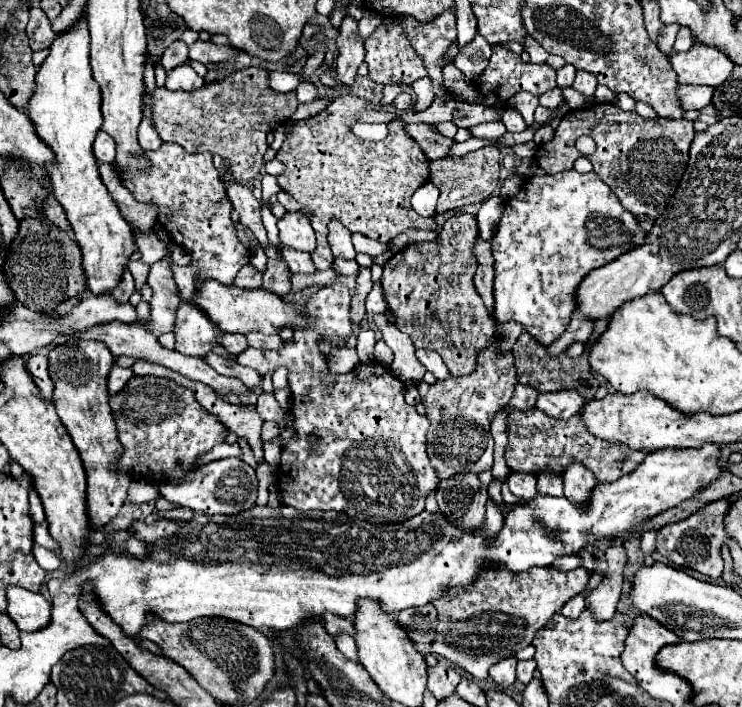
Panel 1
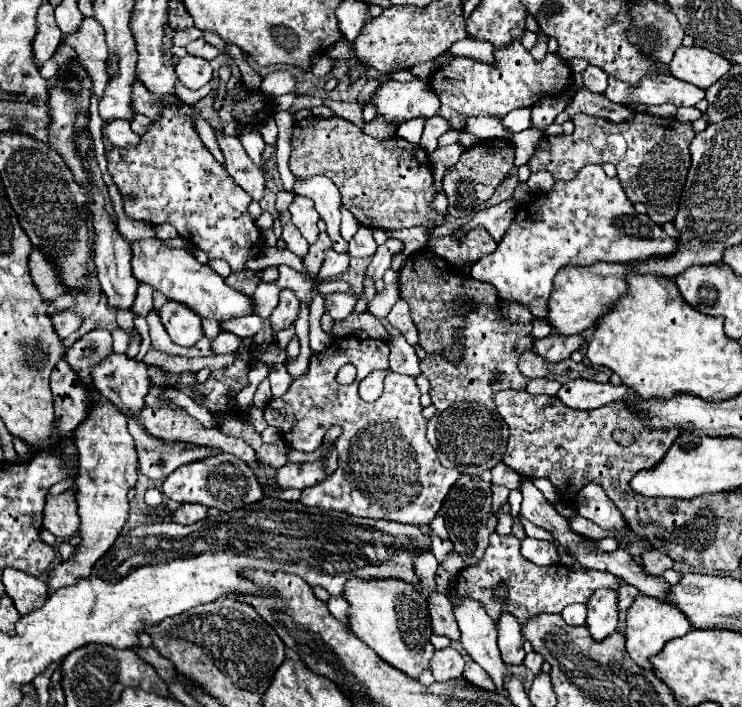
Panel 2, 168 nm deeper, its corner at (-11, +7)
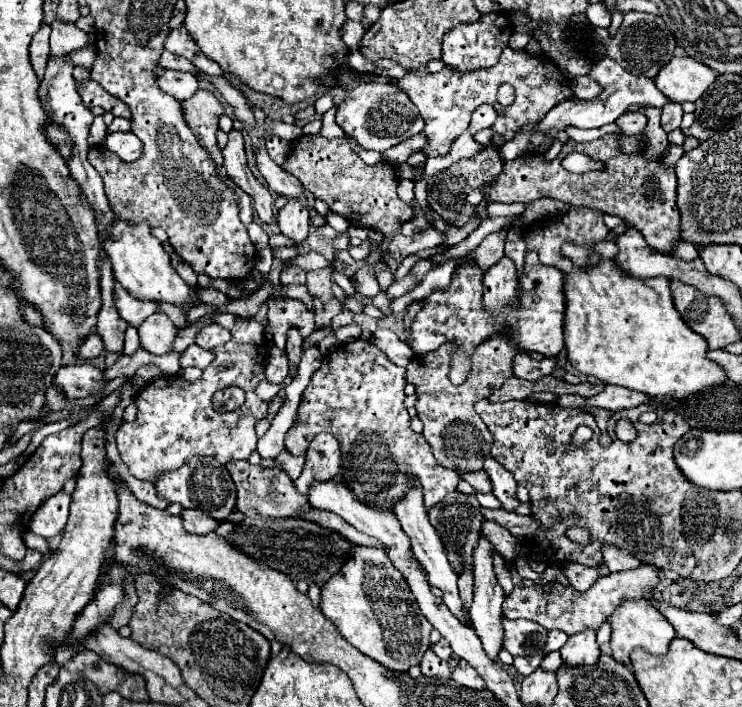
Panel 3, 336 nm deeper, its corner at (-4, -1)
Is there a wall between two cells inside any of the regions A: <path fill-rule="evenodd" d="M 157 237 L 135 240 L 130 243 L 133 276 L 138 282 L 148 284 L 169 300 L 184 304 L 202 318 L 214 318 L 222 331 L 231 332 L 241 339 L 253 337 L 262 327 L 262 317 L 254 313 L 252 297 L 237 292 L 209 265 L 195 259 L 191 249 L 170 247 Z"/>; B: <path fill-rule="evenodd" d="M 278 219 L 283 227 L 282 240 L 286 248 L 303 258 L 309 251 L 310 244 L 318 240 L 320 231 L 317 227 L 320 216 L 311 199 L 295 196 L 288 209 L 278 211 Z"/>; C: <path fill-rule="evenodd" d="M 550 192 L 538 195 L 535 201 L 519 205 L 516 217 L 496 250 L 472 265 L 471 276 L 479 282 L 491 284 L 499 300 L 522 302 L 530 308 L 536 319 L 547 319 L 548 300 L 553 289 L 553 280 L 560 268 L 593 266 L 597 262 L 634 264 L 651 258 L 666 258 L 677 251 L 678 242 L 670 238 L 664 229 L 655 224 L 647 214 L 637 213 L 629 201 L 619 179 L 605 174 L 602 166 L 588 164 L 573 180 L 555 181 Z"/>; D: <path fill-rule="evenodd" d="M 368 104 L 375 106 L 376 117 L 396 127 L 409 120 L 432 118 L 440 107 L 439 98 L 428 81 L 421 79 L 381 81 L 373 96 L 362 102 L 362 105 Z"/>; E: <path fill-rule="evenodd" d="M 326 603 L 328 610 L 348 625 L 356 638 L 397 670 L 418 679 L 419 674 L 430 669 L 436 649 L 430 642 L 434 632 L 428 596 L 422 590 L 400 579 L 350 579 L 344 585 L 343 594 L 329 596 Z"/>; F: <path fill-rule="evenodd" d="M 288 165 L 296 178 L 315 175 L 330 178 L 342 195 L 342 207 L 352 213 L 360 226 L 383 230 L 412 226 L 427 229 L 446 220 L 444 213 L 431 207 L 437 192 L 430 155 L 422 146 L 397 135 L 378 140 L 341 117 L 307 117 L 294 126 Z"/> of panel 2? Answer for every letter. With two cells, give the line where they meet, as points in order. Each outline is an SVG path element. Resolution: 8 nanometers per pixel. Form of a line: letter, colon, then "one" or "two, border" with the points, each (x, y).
A: two, border (253, 313), (225, 319), (220, 323)
B: two, border (288, 209), (291, 222), (309, 245)
C: one
D: one
E: two, border (342, 594), (342, 597), (347, 602), (346, 619), (348, 624)
F: one

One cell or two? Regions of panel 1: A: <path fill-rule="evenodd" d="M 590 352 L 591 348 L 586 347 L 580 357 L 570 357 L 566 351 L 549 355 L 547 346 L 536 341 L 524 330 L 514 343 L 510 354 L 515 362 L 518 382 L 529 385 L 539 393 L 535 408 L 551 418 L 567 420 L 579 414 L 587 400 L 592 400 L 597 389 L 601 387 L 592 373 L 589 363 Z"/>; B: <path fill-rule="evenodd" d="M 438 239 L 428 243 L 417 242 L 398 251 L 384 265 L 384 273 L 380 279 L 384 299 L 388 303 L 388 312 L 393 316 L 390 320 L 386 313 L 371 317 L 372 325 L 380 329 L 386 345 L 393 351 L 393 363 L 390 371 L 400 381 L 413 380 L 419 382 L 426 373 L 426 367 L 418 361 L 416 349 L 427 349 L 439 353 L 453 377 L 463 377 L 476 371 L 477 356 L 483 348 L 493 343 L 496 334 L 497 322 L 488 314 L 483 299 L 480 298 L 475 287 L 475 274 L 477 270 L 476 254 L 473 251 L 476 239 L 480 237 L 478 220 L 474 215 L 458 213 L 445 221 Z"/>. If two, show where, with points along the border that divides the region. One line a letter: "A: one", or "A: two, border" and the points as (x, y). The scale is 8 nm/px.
A: two, border (539, 394), (541, 392), (574, 389), (586, 400)
B: two, border (393, 319), (395, 326), (410, 339), (415, 349)

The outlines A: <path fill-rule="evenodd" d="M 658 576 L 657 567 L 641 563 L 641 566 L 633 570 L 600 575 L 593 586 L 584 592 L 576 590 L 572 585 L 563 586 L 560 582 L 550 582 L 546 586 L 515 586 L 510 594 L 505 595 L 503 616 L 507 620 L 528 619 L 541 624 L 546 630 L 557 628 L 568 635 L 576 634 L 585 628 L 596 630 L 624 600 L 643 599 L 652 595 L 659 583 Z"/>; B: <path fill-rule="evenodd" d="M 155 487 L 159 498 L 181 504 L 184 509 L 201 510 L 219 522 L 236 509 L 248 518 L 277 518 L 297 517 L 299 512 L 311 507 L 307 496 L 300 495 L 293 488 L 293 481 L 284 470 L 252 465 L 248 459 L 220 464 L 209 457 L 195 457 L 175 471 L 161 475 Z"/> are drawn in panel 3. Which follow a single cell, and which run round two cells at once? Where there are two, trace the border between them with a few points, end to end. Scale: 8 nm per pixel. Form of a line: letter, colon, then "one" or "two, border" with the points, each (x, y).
A: one
B: two, border (225, 464), (235, 485), (236, 508)

